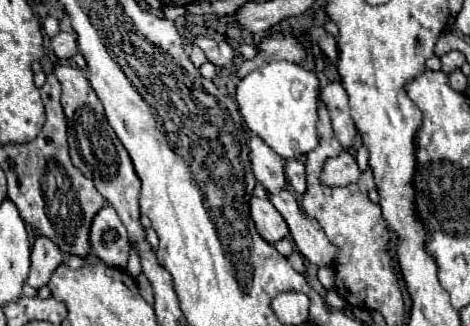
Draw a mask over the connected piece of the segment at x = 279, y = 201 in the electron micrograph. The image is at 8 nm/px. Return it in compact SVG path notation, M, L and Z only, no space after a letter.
M287 189L279 191L277 195L267 191L267 199L275 205L275 209L287 221L291 237L293 237L297 249L303 253L303 257L309 259L317 267L323 267L323 265L331 267L335 249L329 243L329 239L325 237L319 223L299 207L295 195L289 193Z

